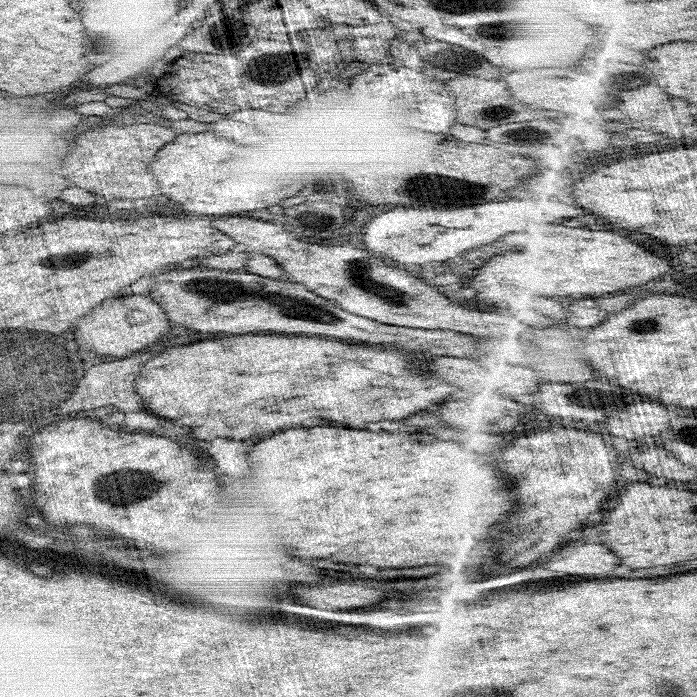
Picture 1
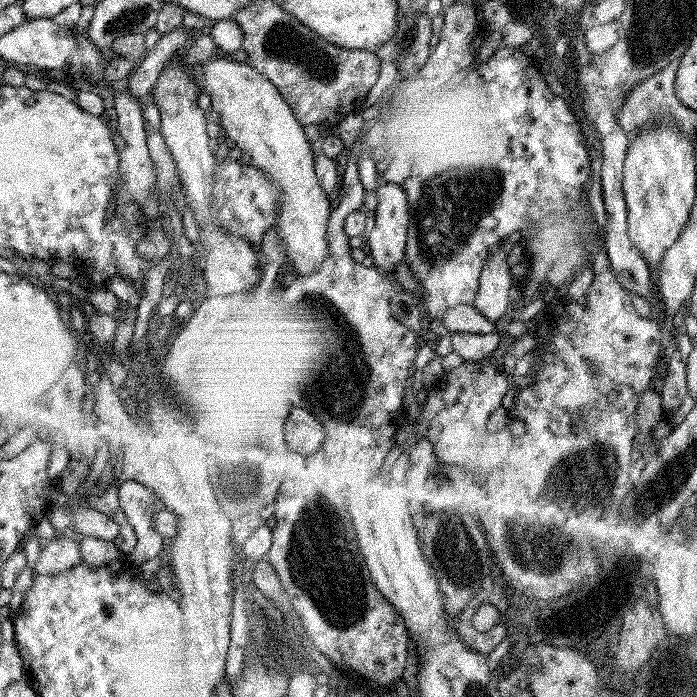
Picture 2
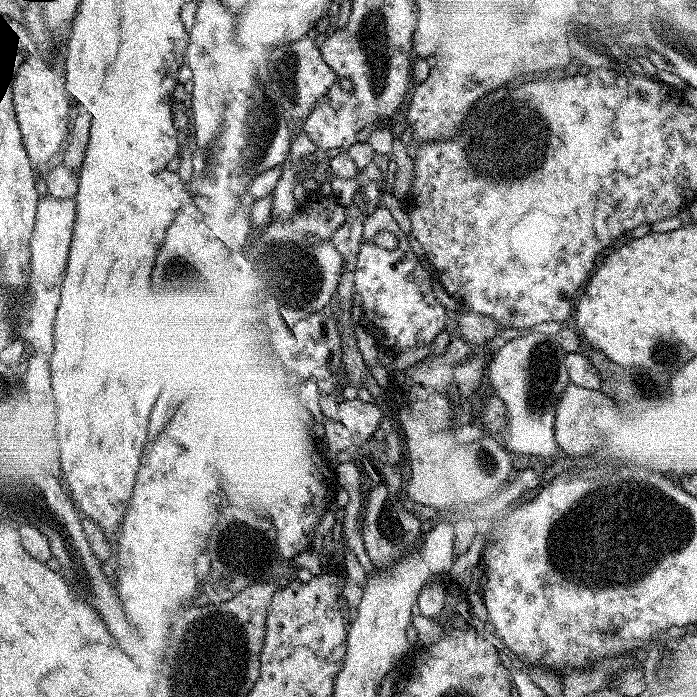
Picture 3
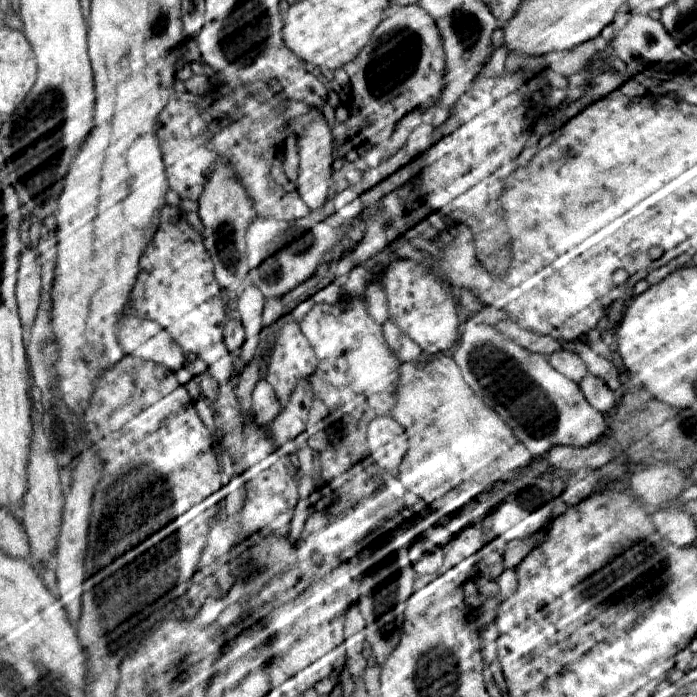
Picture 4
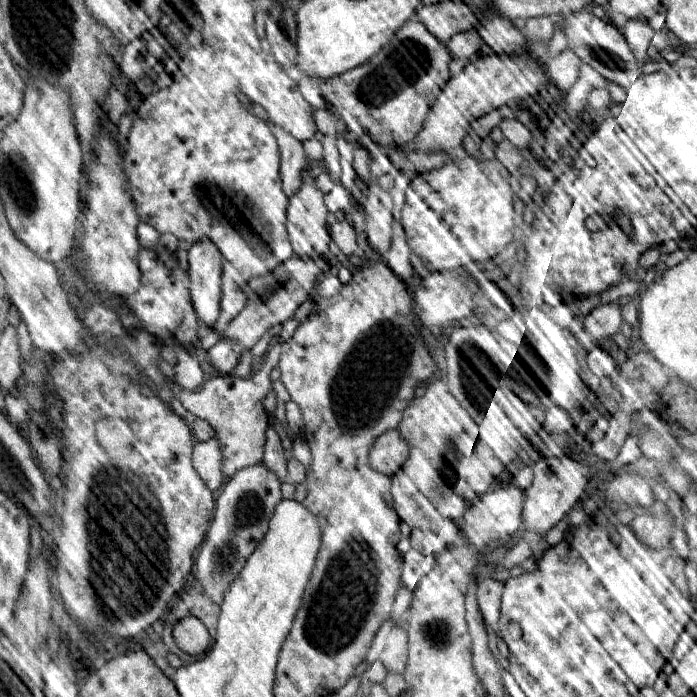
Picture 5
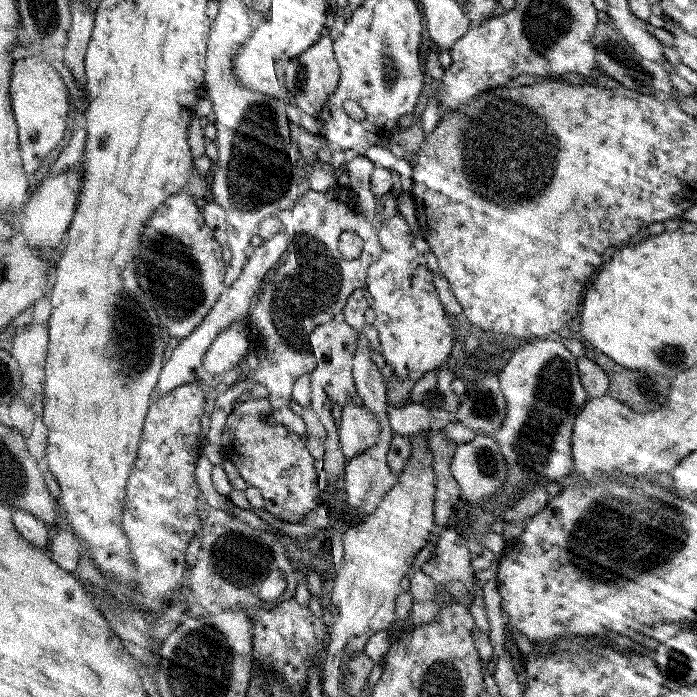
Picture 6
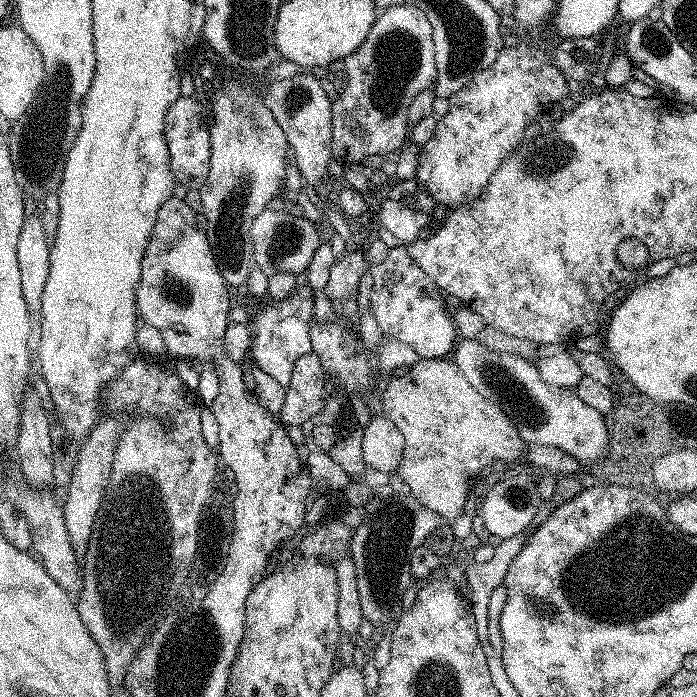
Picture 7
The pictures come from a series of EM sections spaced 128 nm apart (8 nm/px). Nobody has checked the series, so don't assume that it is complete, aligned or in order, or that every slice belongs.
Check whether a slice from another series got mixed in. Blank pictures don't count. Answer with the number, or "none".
1

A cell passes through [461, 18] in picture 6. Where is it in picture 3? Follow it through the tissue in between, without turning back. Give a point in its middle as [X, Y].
[429, 33]

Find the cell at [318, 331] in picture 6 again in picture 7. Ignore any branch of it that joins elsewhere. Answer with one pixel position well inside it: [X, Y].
[309, 396]

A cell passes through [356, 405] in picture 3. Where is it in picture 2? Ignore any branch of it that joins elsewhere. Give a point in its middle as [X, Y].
[302, 433]

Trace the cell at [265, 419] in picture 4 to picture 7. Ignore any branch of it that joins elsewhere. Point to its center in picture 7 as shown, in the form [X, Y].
[272, 395]

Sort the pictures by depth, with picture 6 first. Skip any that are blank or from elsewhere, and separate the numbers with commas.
6, 3, 7, 4, 5, 2

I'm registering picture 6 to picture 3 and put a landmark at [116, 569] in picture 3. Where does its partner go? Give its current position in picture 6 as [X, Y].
[105, 562]

